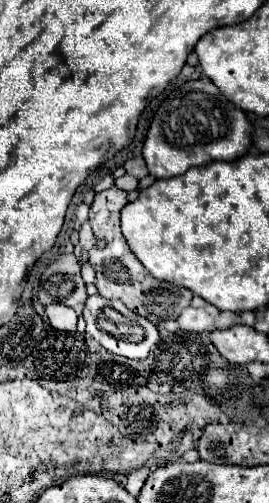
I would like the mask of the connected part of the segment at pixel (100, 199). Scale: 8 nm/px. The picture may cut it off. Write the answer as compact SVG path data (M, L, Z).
M112 186L104 192L98 192L90 206L90 224L96 236L96 244L88 254L90 254L90 264L96 270L94 284L98 288L98 294L110 300L124 302L126 308L130 308L132 312L138 312L140 316L146 316L156 326L170 318L176 320L178 312L190 306L192 292L150 276L150 272L140 264L140 260L134 258L134 254L130 252L120 232L120 210L126 202L128 202L126 192Z

